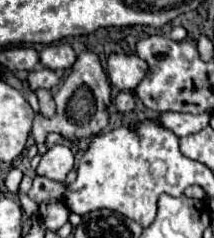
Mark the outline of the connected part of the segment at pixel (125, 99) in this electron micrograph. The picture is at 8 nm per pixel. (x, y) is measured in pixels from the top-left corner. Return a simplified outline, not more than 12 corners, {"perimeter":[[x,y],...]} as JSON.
{"perimeter":[[132,91],[116,95],[118,111],[130,113],[136,107],[136,95]]}

